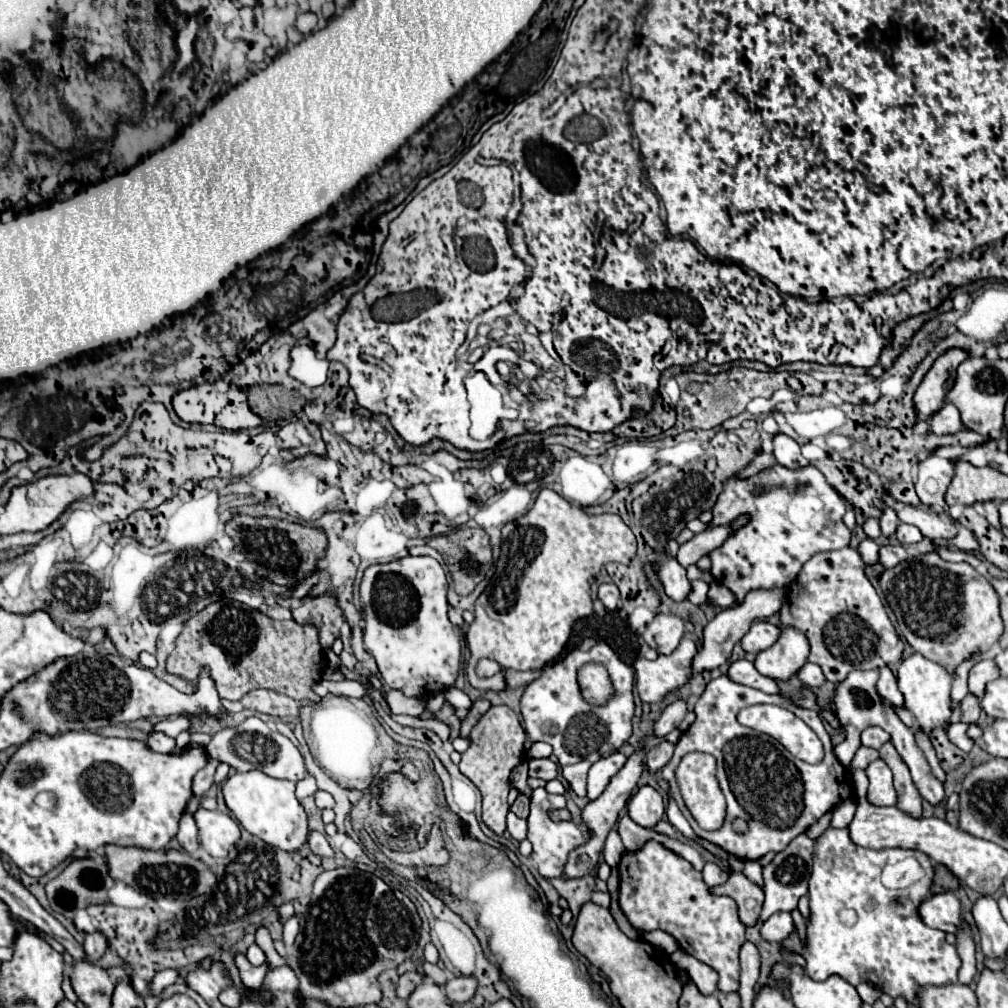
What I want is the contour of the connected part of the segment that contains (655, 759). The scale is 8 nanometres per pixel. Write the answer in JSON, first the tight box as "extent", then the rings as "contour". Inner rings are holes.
{"extent":[646,741,674,775],"contour":[[[660,741],[656,747],[652,747],[648,753],[646,753],[646,767],[648,767],[648,773],[650,775],[656,775],[672,757],[674,753],[674,743],[668,743],[668,741]]]}

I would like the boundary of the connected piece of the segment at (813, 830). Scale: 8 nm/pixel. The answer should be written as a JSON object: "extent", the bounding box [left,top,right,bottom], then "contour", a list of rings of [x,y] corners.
{"extent":[806,811,832,839],"contour":[[[832,811],[830,813],[826,813],[818,823],[814,823],[808,831],[806,831],[806,835],[810,837],[810,839],[818,839],[826,829],[828,829],[828,825],[830,825],[830,819],[832,819]]]}

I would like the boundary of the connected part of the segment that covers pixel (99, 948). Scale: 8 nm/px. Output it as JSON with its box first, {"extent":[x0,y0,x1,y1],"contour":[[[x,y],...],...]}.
{"extent":[84,933,108,963],"contour":[[[90,933],[90,935],[86,935],[86,941],[84,941],[84,953],[86,953],[86,961],[90,961],[90,963],[96,963],[102,955],[104,955],[104,951],[108,949],[108,945],[106,945],[106,939],[104,939],[104,935],[102,933]]]}

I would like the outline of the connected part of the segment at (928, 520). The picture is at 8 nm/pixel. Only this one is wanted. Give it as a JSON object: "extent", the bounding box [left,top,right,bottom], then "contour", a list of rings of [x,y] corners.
{"extent":[898,505,958,539],"contour":[[[912,505],[900,507],[898,519],[902,523],[916,525],[922,531],[922,535],[930,537],[930,539],[952,539],[958,533],[958,529],[948,519],[944,519],[940,513],[934,513],[934,511],[926,513]]]}

